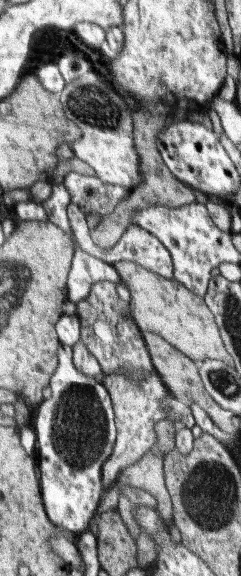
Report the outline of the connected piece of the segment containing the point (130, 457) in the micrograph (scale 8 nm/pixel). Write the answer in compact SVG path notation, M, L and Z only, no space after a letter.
M154 369L144 372L141 380L134 380L120 372L101 376L99 378L102 385L110 390L110 397L114 403L114 409L117 412L118 439L112 449L112 455L105 461L105 467L102 472L102 482L105 483L106 492L117 482L118 476L129 465L136 463L157 443L156 425L160 420L168 420L167 413L162 408L162 399L168 397L169 389L165 382Z

